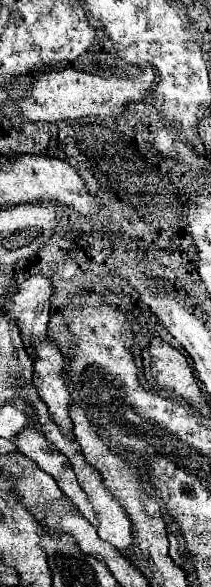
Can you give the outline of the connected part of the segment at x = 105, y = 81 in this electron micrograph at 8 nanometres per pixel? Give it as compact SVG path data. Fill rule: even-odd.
M75 68L51 70L43 74L31 90L31 96L19 98L19 114L25 122L59 122L67 118L81 116L99 116L101 119L115 119L133 102L143 98L155 82L153 70L143 70L139 78L101 78L93 74L77 72Z

